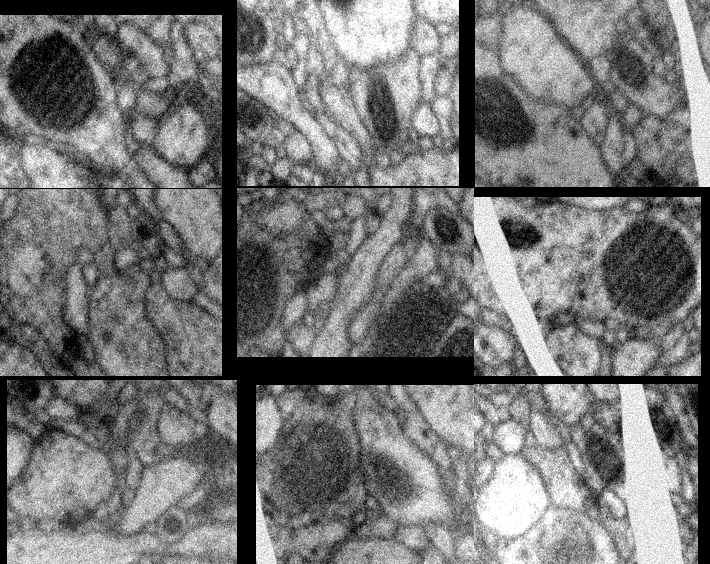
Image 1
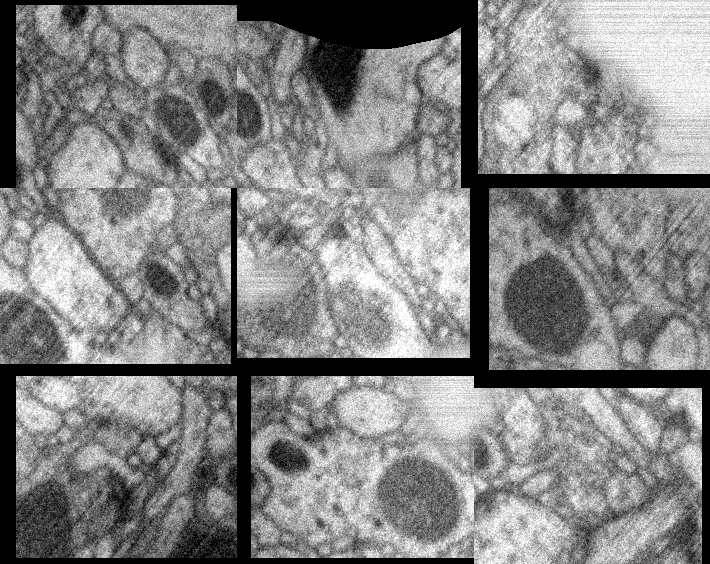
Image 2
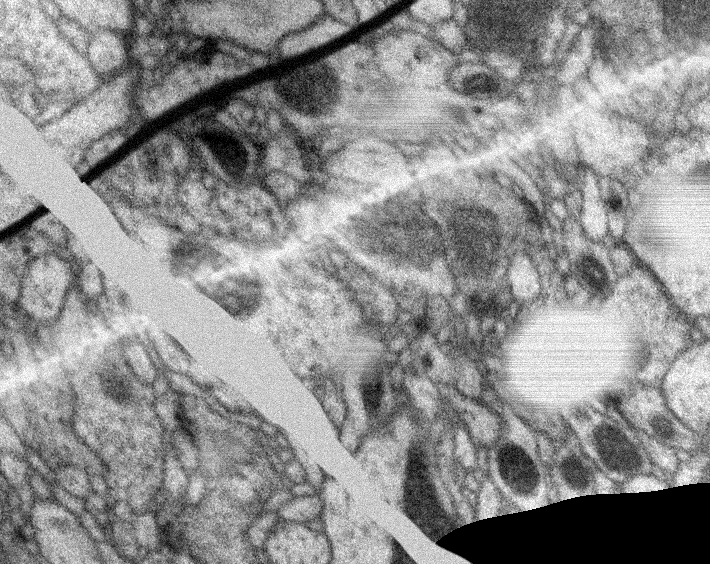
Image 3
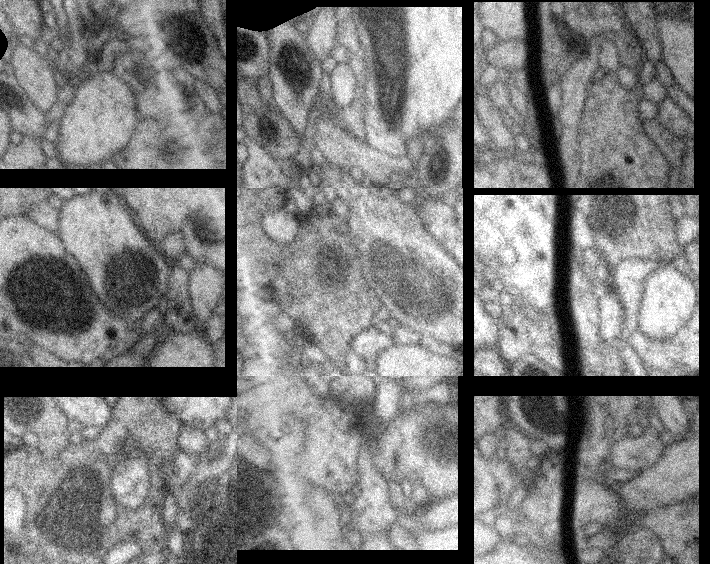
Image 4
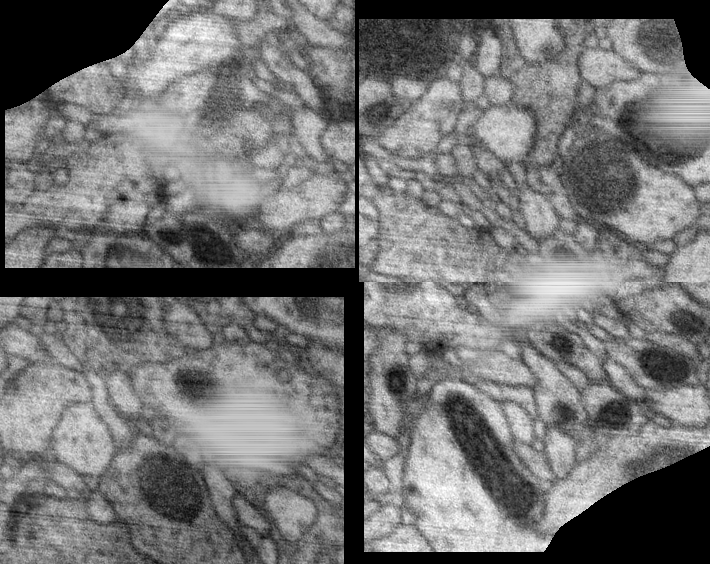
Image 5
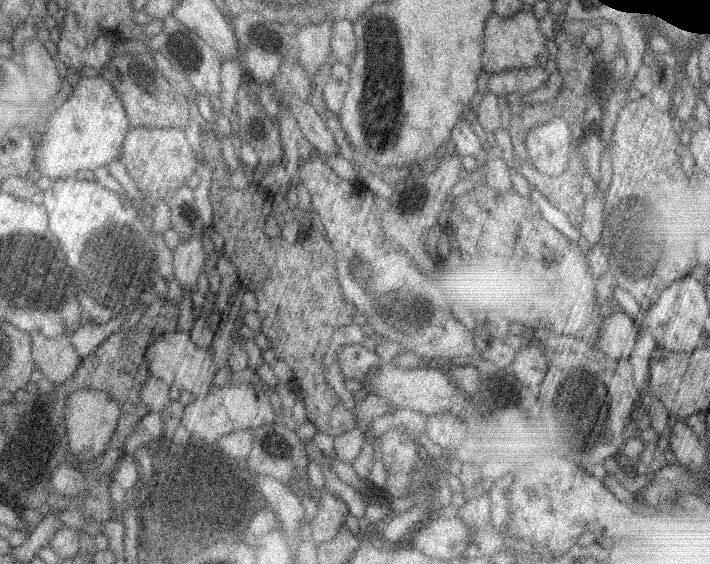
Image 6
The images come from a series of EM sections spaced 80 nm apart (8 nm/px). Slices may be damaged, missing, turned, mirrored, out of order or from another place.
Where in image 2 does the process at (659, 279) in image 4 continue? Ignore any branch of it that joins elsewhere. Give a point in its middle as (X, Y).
(672, 355)

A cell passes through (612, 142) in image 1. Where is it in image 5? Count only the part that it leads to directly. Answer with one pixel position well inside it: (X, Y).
(541, 218)

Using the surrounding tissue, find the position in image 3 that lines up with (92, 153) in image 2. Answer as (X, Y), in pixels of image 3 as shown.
(691, 404)

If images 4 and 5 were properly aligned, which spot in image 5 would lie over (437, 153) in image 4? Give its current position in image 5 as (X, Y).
(404, 406)

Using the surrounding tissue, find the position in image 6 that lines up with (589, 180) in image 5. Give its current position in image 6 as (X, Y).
(128, 272)

